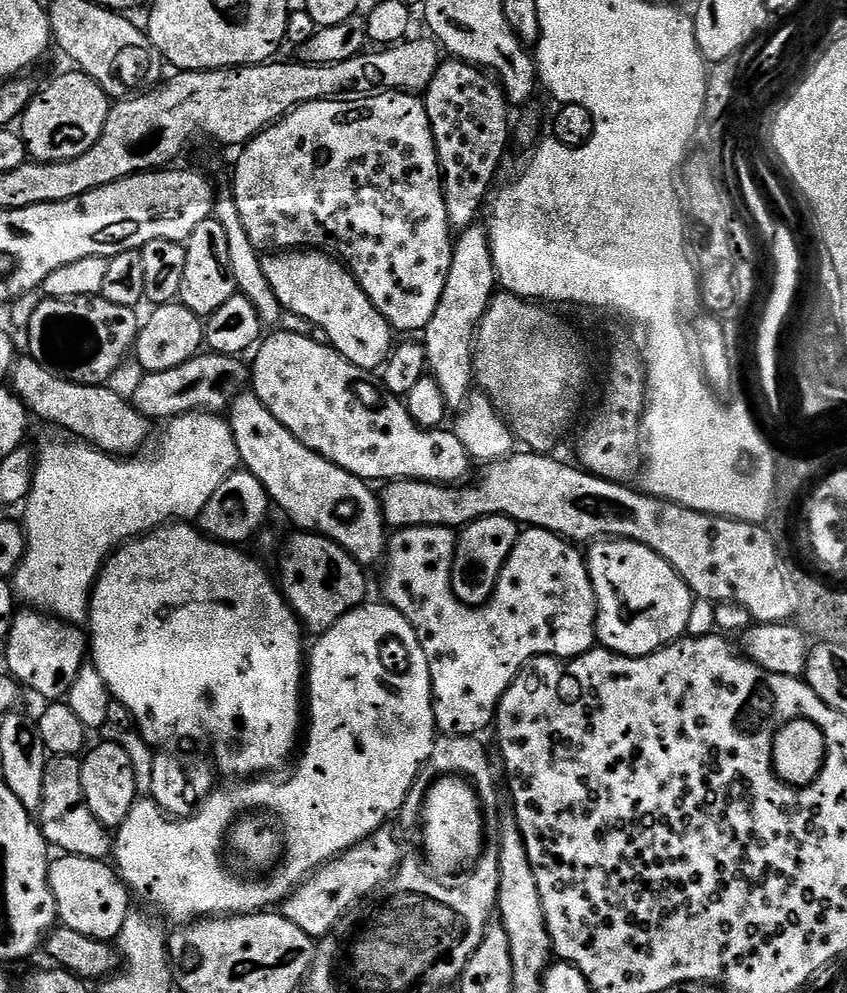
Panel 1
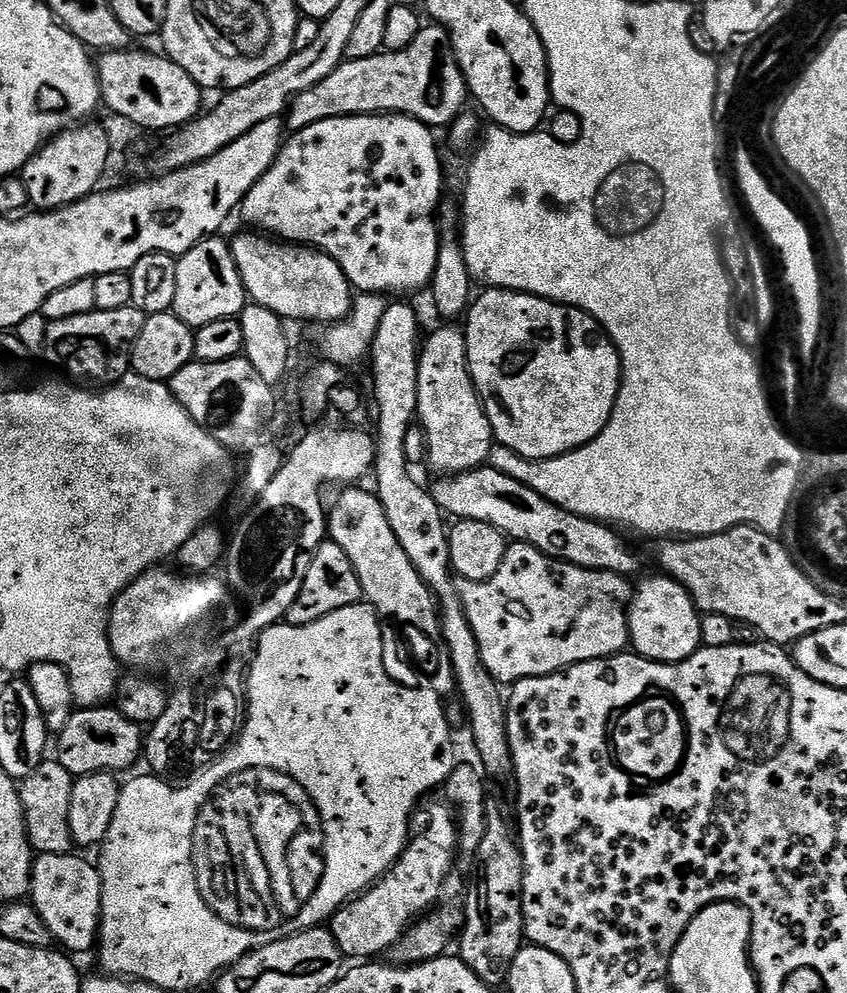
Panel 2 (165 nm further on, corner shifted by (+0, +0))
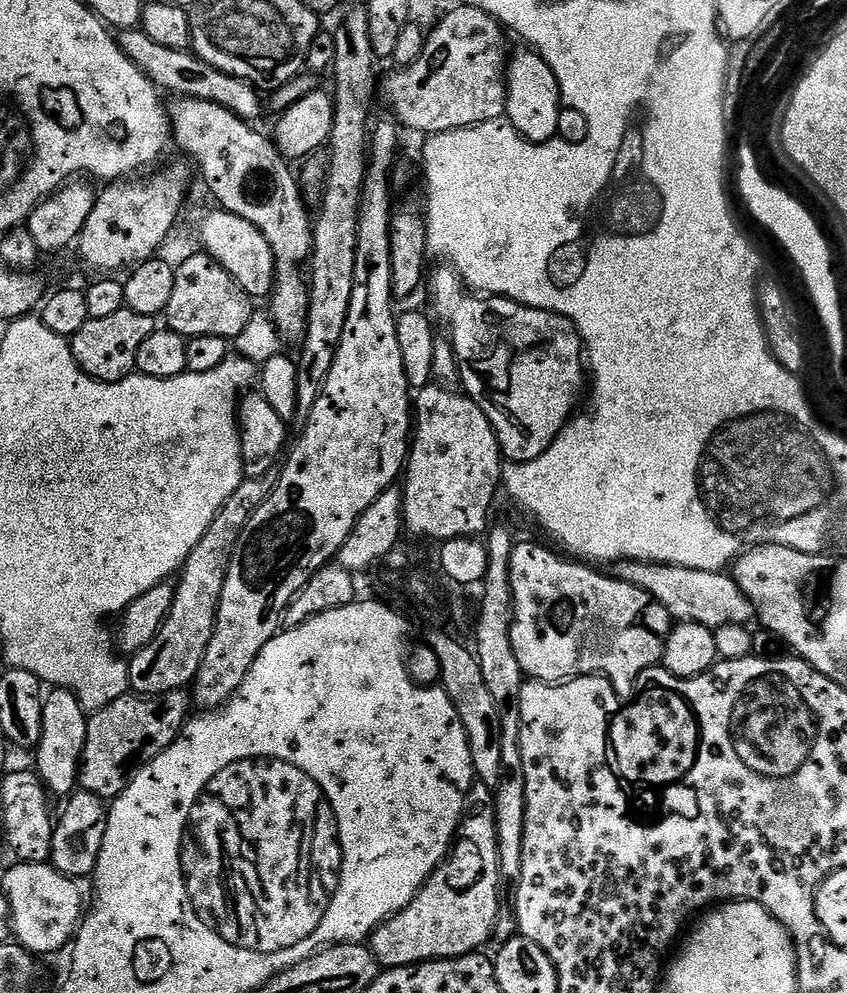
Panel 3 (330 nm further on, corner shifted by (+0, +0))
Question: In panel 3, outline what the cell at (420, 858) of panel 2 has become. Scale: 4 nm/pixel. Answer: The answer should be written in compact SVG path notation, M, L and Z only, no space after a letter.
M476 790L471 793L470 800L470 820L472 816L480 829L470 833L468 840L461 839L449 851L432 872L432 877L418 890L410 906L385 920L372 933L372 956L381 969L405 968L411 964L424 964L427 960L453 960L456 956L468 956L472 952L480 952L483 944L493 939L502 911L502 869L493 828L494 796L491 791Z

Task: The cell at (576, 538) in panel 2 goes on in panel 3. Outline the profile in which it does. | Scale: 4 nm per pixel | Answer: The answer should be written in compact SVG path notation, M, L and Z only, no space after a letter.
M617 560L611 565L610 575L616 580L630 582L630 586L638 586L638 590L646 590L646 594L666 606L666 610L676 622L701 624L715 630L722 626L748 626L754 620L751 602L746 598L746 594L742 594L735 579L724 572L694 570L686 566L641 560Z

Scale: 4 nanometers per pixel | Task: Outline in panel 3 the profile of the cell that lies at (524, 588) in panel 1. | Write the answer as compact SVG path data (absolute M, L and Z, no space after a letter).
M520 542L510 558L512 645L525 677L555 684L577 676L599 674L608 677L609 682L620 690L627 684L628 687L635 685L645 670L655 668L663 661L664 647L674 627L672 616L666 606L646 594L646 590L638 590L638 586L616 580L610 574L603 576L592 569L595 567L556 552L540 544Z

